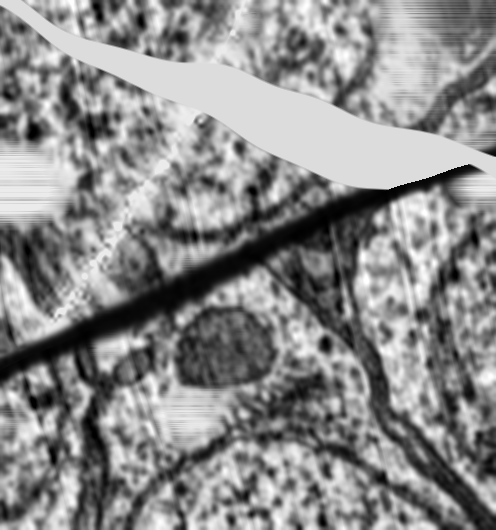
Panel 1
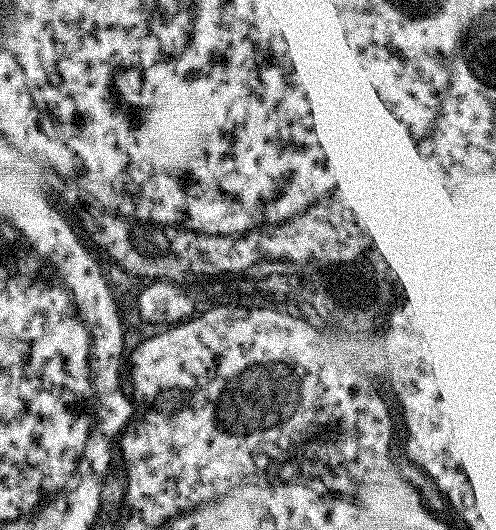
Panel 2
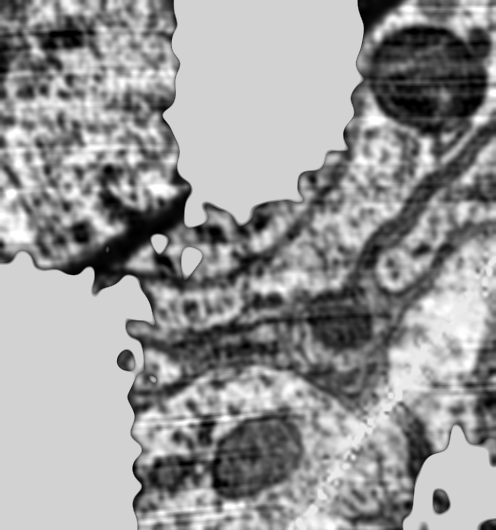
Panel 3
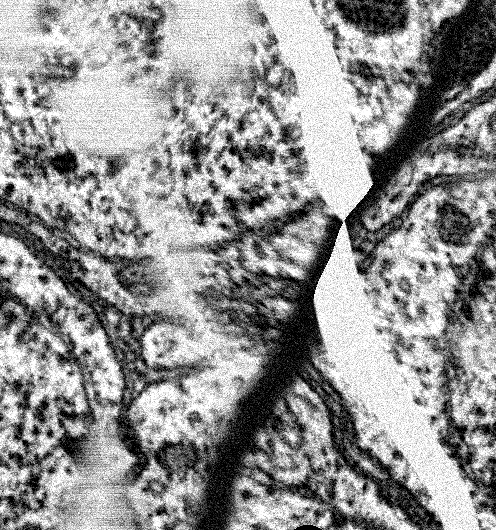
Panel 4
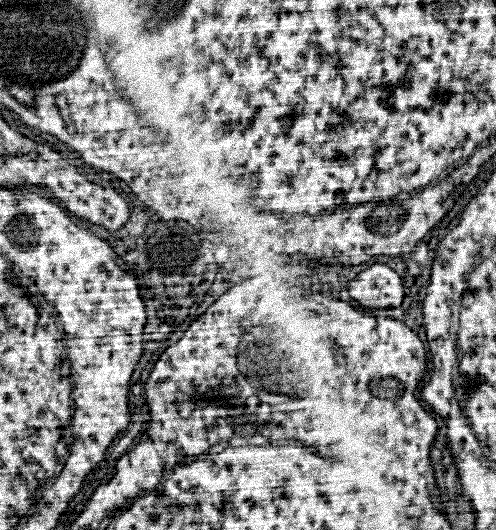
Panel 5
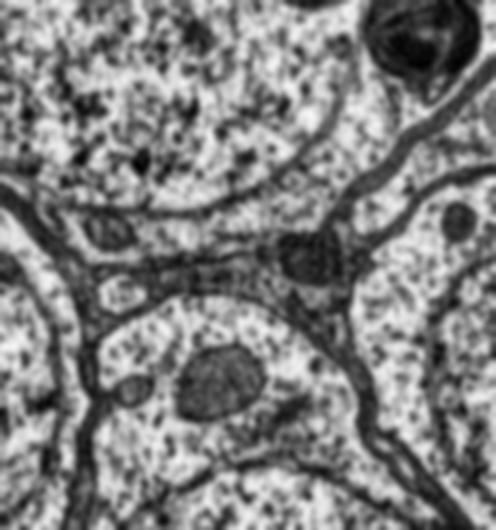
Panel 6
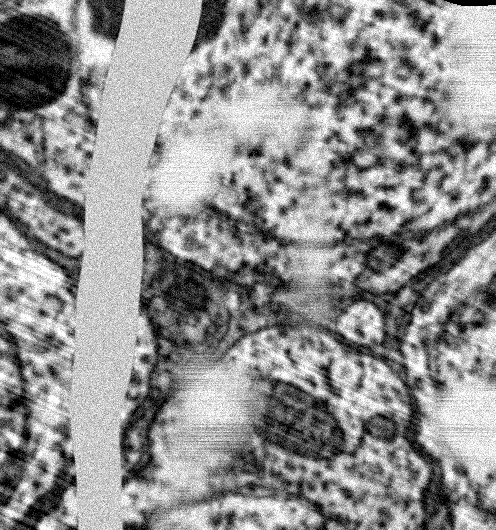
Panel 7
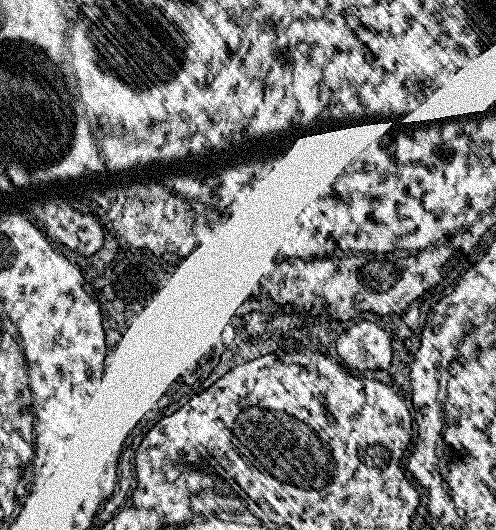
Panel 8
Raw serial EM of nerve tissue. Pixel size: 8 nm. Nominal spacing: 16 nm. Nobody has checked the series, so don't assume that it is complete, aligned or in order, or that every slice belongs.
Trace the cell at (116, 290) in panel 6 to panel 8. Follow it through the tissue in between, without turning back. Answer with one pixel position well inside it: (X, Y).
(365, 346)

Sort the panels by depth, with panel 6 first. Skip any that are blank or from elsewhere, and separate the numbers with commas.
6, 1, 2, 3, 4, 5, 8, 7

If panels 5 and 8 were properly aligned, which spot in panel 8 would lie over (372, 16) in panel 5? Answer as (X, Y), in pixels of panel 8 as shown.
(353, 94)

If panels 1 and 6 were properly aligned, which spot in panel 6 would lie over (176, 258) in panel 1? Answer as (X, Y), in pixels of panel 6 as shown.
(150, 230)

